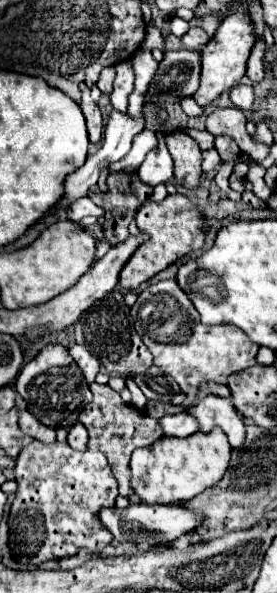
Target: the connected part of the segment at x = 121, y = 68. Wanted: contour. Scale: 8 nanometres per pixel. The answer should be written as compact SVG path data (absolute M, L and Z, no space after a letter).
M119 63L117 67L117 77L113 83L113 91L111 91L111 105L115 111L125 113L127 111L127 97L133 91L133 67L129 63Z

